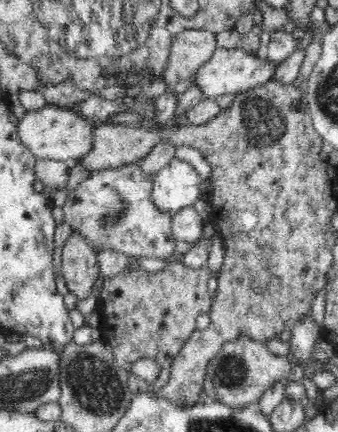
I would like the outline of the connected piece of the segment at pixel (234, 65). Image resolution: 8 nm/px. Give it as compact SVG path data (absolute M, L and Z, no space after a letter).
M240 47L217 48L211 58L195 70L195 86L201 89L205 99L217 99L226 94L237 94L271 80L278 64L273 64L266 57L261 58L257 53L248 53Z

